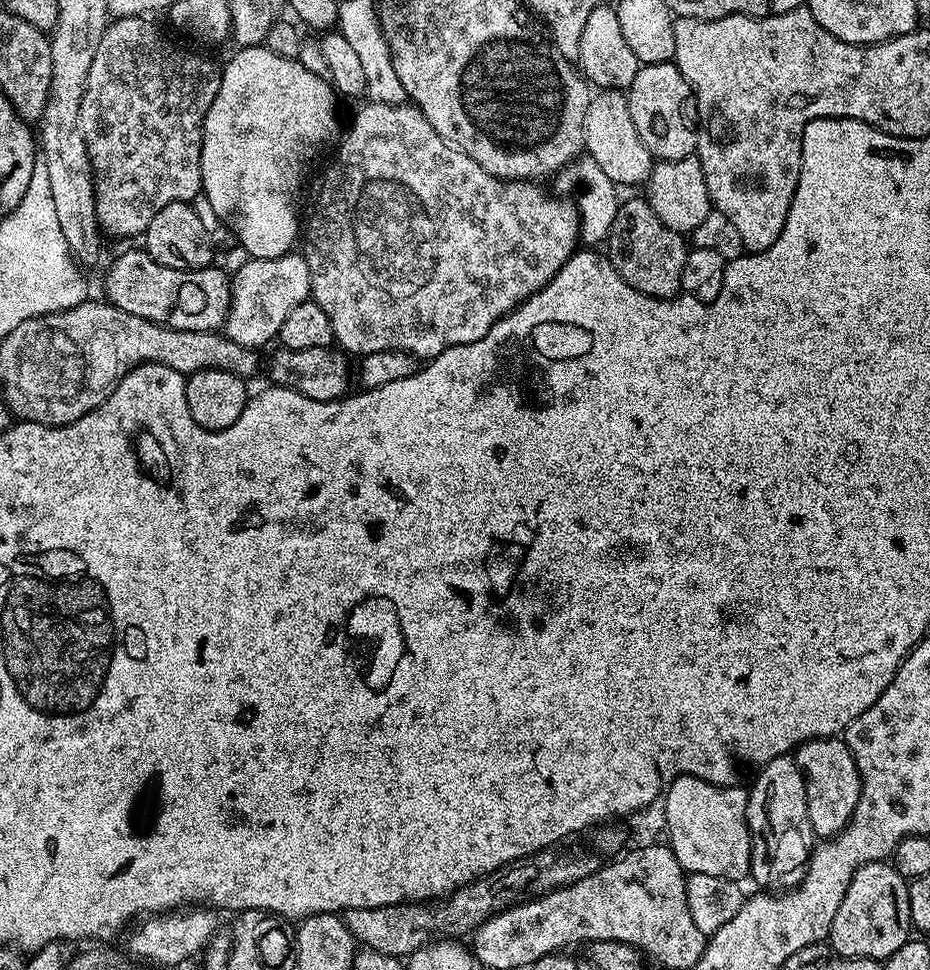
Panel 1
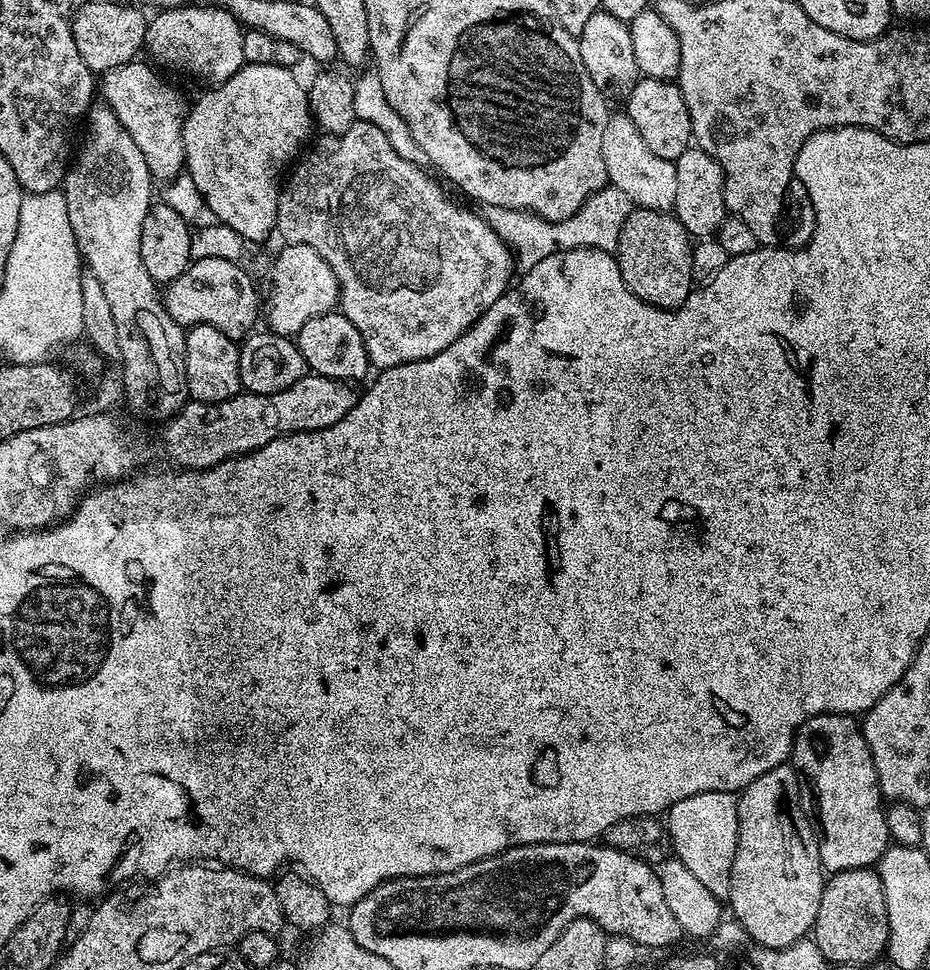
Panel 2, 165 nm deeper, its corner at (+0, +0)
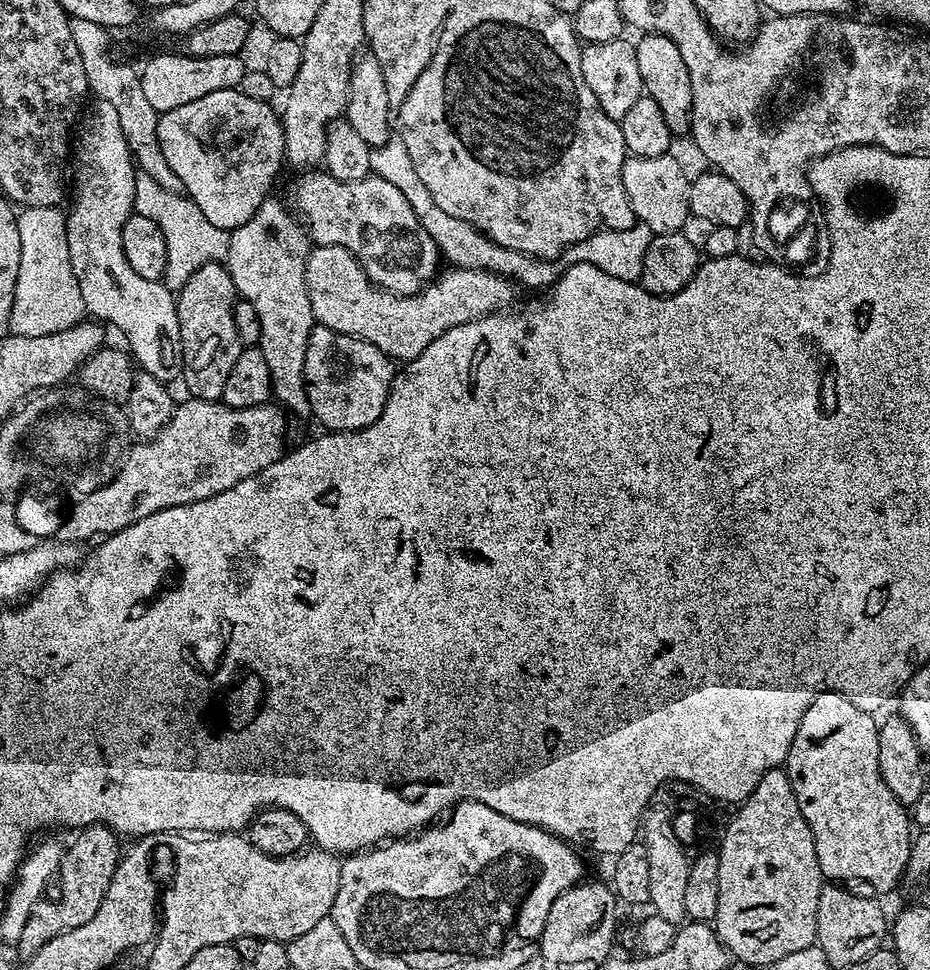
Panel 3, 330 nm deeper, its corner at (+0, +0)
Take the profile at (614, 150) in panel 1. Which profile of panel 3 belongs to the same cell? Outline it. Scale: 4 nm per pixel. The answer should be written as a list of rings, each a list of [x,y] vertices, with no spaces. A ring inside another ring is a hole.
[[[629,155],[621,168],[622,186],[626,190],[626,198],[634,210],[637,221],[646,226],[654,234],[662,232],[679,232],[690,220],[688,211],[689,177],[684,177],[684,168],[674,158],[675,155],[658,158],[642,158]]]

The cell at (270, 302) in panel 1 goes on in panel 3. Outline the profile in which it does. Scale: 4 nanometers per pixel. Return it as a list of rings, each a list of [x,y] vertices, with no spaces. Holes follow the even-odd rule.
[[[316,244],[308,253],[306,262],[306,286],[310,294],[313,321],[321,328],[329,328],[347,336],[357,336],[360,340],[378,346],[396,362],[407,362],[418,358],[434,338],[446,334],[454,326],[462,326],[471,320],[499,313],[518,291],[517,285],[504,276],[495,276],[482,268],[462,268],[452,266],[449,272],[441,271],[435,281],[415,292],[413,296],[401,296],[395,292],[386,292],[372,283],[364,273],[362,266],[346,250],[337,244]]]

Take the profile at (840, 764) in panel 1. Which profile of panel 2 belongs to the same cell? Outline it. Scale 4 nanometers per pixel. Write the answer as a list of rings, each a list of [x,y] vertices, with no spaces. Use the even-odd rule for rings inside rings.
[[[827,712],[807,720],[792,739],[790,764],[806,781],[807,787],[808,784],[812,787],[812,792],[816,795],[816,812],[820,815],[818,850],[820,865],[824,867],[825,873],[873,867],[879,861],[881,854],[890,846],[890,837],[884,817],[886,804],[880,795],[874,758],[870,754],[870,746],[866,742],[857,717]]]

